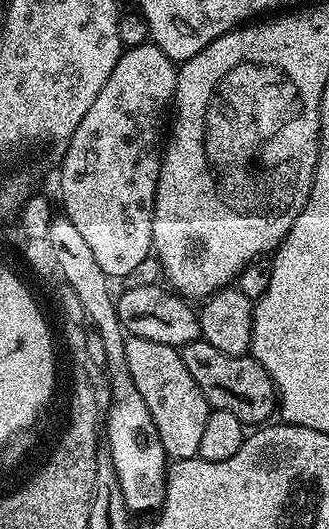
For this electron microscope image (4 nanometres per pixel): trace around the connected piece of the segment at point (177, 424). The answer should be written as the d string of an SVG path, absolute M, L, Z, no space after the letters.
M127 336L124 355L126 370L130 372L132 383L136 383L136 391L140 391L152 415L152 423L156 423L158 438L167 458L183 461L197 457L200 439L204 436L204 423L208 423L208 415L212 410L200 387L196 387L196 379L188 375L181 352L172 345Z

